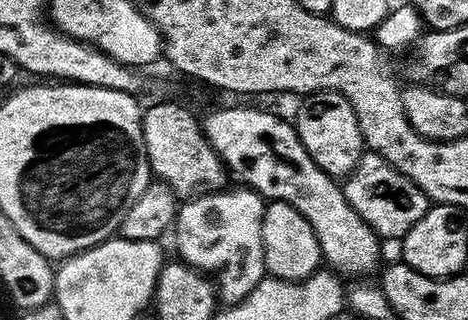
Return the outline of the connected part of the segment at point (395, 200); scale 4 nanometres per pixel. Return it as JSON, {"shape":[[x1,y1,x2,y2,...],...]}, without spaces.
{"shape":[[367,150,360,157,354,170,345,176,341,189,346,195,348,205,352,205,352,209,370,226,375,235,383,240,401,240,432,205,415,183,396,169,392,169,392,165,384,161,384,157,372,150]]}

